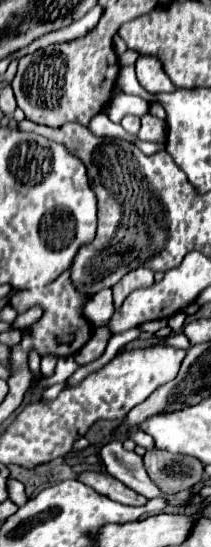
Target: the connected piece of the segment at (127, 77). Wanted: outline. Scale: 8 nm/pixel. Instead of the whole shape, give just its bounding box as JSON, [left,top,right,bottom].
[118,49,148,101]

